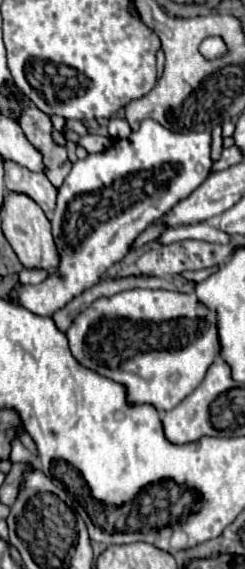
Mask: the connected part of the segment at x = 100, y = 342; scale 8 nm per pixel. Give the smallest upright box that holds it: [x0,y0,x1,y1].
[66,290,220,410]

